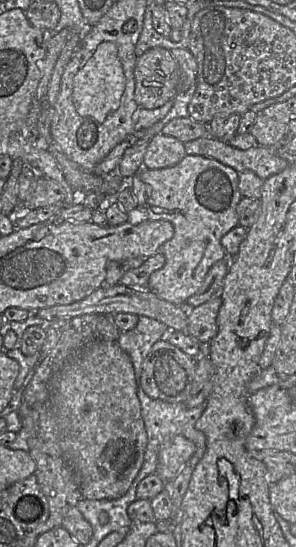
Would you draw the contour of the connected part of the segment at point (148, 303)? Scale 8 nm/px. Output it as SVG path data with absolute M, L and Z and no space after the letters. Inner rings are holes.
M103 284L93 293L84 299L68 304L54 305L53 307L44 308L36 311L34 314L48 322L55 322L60 319L72 319L86 314L115 315L118 313L131 313L137 316L146 316L164 323L168 329L186 332L188 324L188 309L184 306L178 306L159 298L150 289L137 289L122 285Z

